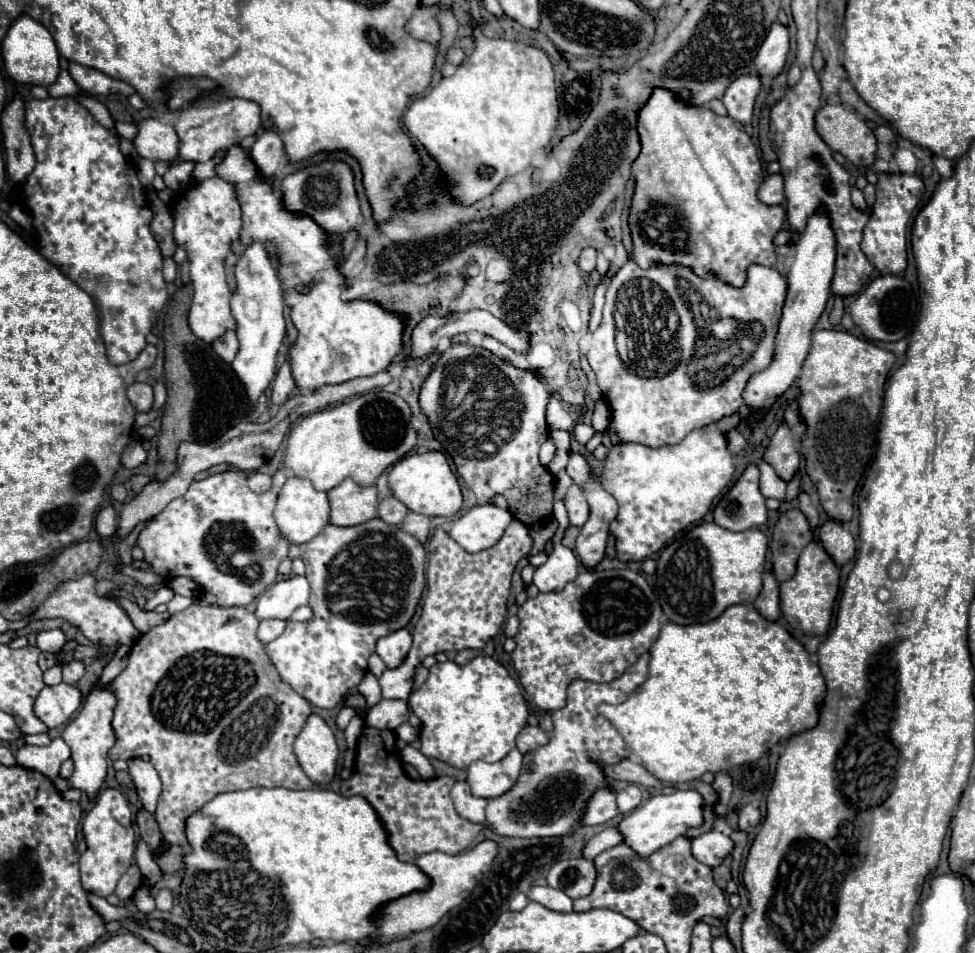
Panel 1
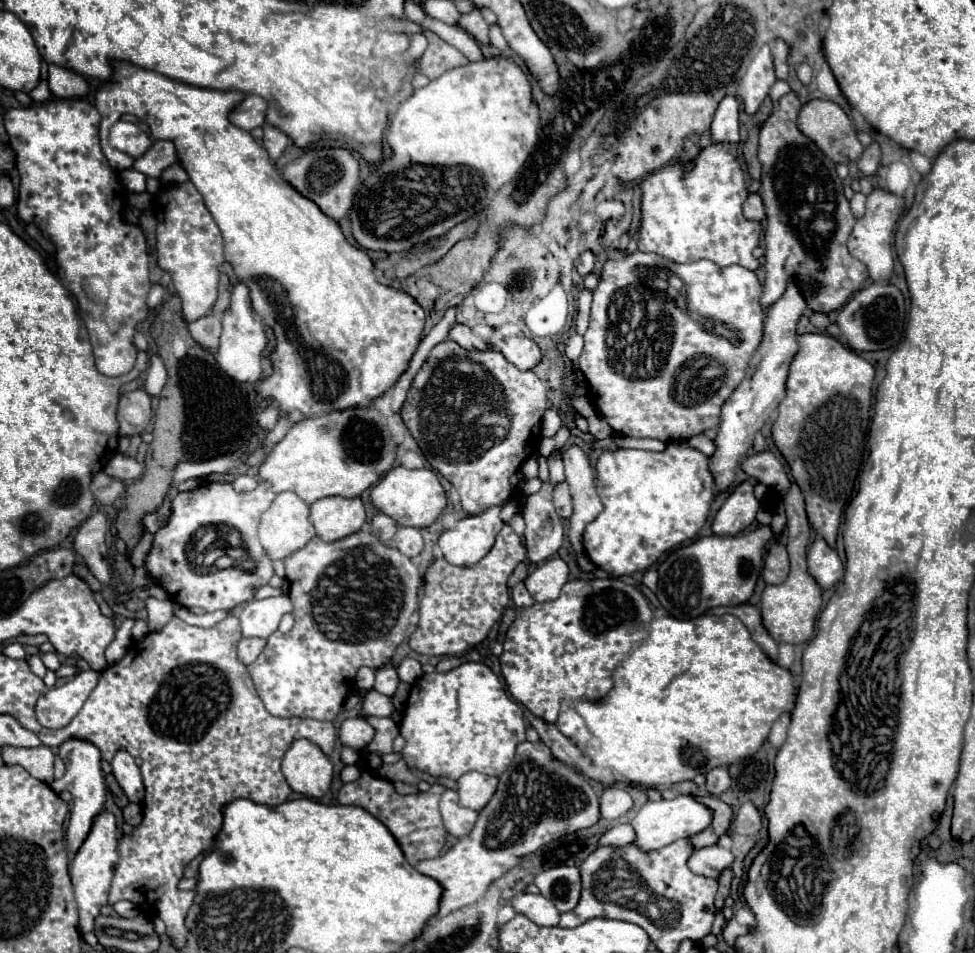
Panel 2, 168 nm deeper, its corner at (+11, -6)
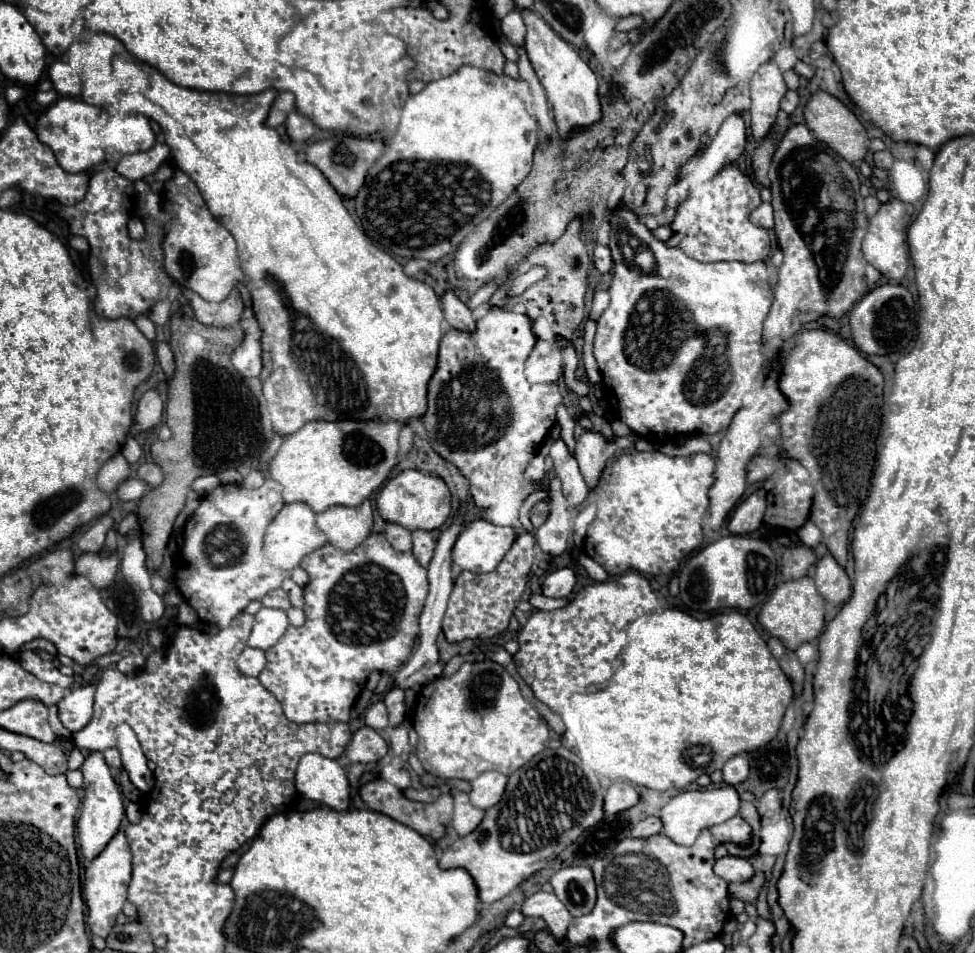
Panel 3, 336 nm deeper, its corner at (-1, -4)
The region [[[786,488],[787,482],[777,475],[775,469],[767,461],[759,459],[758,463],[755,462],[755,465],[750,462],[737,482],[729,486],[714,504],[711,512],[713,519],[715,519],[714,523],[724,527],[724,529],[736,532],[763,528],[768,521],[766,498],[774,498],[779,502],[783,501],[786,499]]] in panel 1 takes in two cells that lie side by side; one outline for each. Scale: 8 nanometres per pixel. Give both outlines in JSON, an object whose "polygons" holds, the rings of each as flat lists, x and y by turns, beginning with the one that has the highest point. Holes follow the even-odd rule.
{"polygons":[[[762,459,758,461,760,466,760,490,765,498,774,498,780,501,786,499,787,482,779,475,775,469]],[[750,462,737,482,723,492,711,513,720,527,740,532,765,527,767,511,766,498,760,490,759,463]]]}

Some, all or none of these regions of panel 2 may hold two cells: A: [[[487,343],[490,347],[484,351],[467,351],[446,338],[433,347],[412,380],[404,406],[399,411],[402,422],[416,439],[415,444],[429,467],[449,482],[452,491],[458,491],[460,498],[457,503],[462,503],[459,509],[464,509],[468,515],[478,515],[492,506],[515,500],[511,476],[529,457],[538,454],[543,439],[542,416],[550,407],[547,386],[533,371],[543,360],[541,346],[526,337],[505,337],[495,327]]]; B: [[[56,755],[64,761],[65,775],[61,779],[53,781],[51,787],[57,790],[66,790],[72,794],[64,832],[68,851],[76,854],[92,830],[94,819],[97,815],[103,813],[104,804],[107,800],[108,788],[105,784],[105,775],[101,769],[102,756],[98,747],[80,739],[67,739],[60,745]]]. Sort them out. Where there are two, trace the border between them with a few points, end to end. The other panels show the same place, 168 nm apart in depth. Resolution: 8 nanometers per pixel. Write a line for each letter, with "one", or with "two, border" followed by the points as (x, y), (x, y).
A: two, border (490, 347), (498, 349), (509, 362), (521, 370), (532, 370)
B: one

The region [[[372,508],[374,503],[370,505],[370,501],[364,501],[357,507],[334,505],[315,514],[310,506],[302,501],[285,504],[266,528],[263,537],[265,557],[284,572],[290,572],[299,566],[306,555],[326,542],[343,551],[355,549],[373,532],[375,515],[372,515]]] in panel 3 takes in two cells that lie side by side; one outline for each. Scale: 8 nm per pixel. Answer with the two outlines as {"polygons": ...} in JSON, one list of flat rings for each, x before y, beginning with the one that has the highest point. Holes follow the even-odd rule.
{"polygons":[[[295,501,285,504,266,528,263,537,265,557,284,572,290,572,299,566,302,559,325,545,327,537,316,525,316,514,307,503]],[[370,501,357,507,334,505,316,514,316,525,324,532,327,543,349,551,373,532,375,515,372,515,372,508,374,503,370,505]]]}

